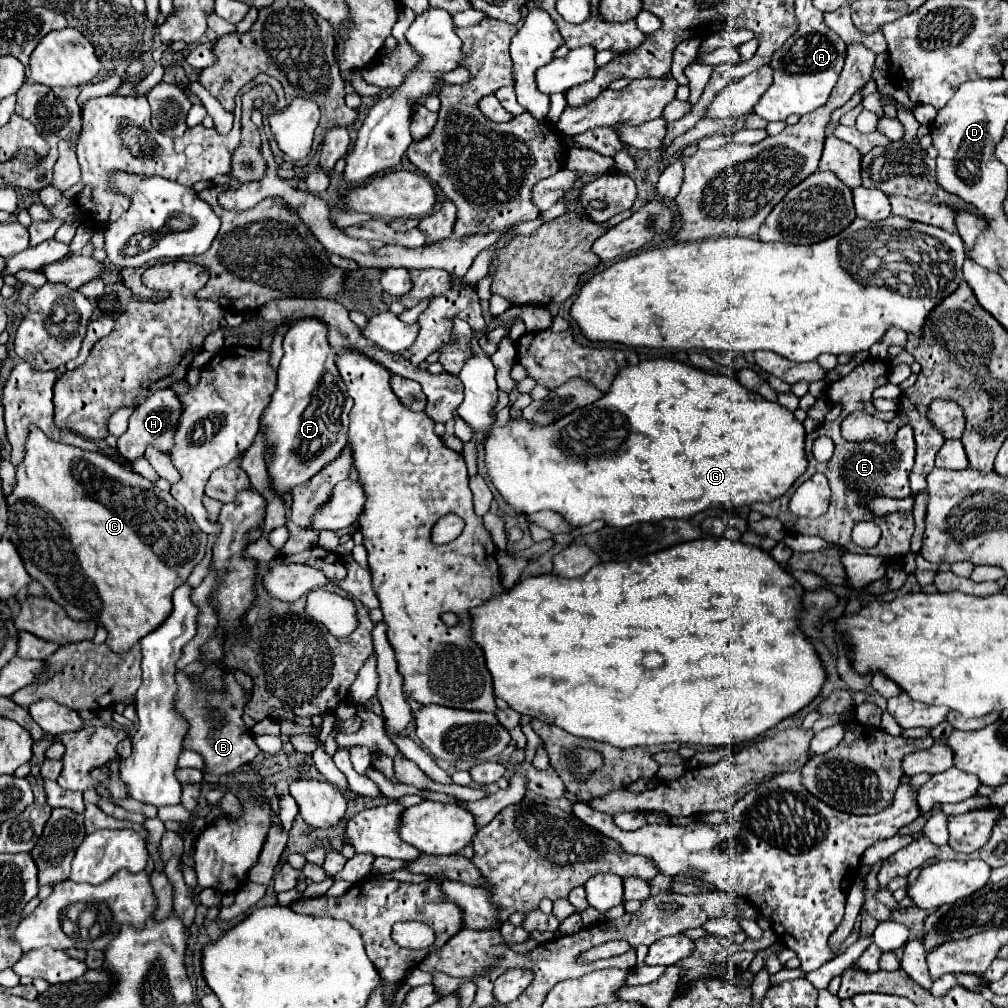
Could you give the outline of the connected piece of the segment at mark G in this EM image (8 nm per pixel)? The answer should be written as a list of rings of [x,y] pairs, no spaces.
[[[650,359],[643,360],[636,367],[628,367],[622,369],[612,385],[610,391],[598,399],[596,403],[576,409],[574,413],[570,413],[568,417],[562,417],[560,421],[552,423],[550,427],[534,427],[524,423],[522,419],[510,421],[506,427],[500,429],[492,429],[488,433],[486,439],[486,465],[488,465],[488,473],[492,483],[496,485],[496,489],[502,493],[502,497],[520,513],[524,515],[532,515],[538,513],[542,509],[550,509],[556,513],[562,513],[566,517],[568,523],[582,527],[588,525],[596,519],[604,519],[608,525],[614,527],[626,527],[632,523],[644,523],[644,521],[662,521],[666,517],[672,519],[688,519],[700,511],[706,509],[738,509],[744,505],[752,505],[752,503],[770,503],[778,497],[782,497],[792,483],[806,471],[808,467],[808,459],[806,459],[806,451],[804,451],[804,425],[800,421],[796,421],[796,417],[780,407],[778,403],[766,401],[764,397],[760,397],[754,391],[748,391],[744,385],[738,383],[738,379],[732,377],[724,377],[724,375],[714,375],[714,373],[706,373],[702,369],[696,369],[692,365],[684,365],[684,363],[672,359]]]

